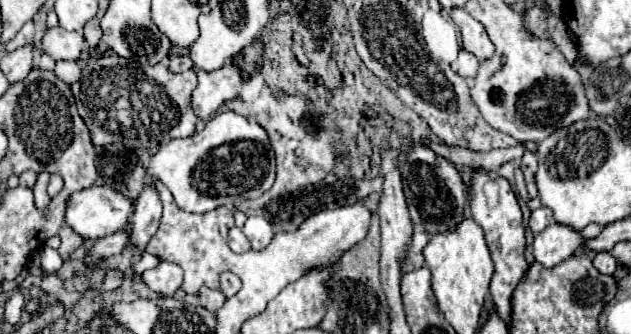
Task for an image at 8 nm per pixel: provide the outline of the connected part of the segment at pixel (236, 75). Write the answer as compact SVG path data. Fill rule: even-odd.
M226 61L216 71L198 71L198 87L192 93L194 113L208 121L214 111L218 111L226 101L232 101L240 95L244 85L242 71Z

